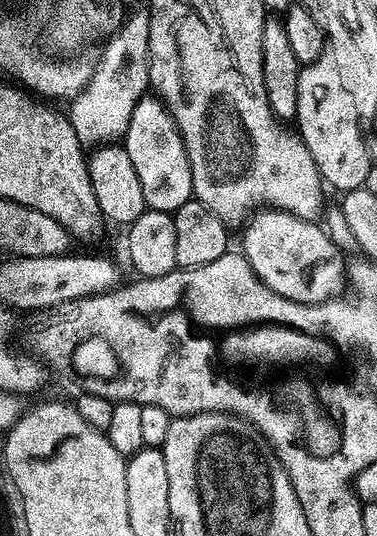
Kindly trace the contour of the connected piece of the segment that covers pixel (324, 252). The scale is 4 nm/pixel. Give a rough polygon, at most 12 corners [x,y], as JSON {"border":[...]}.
{"border":[[263,207],[241,253],[276,295],[319,305],[347,258],[318,221]]}

